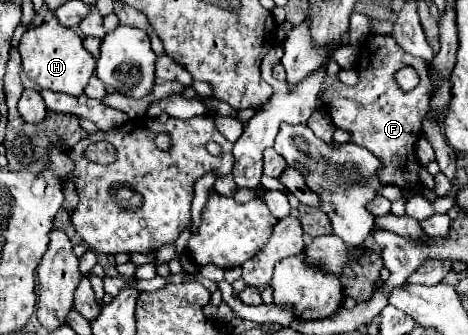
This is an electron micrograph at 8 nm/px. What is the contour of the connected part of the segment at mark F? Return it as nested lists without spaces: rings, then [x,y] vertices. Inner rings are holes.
[[[372,33],[366,37],[366,41],[360,47],[356,73],[358,73],[358,83],[354,87],[336,81],[328,85],[326,91],[322,93],[322,101],[328,107],[328,115],[332,117],[332,123],[338,129],[350,133],[350,143],[366,147],[370,153],[374,153],[380,159],[382,169],[378,171],[378,179],[382,185],[396,185],[400,189],[408,187],[410,183],[416,185],[420,163],[416,159],[414,147],[416,141],[420,139],[422,121],[424,115],[428,113],[430,95],[432,95],[430,77],[424,59],[416,59],[405,53],[392,35]],[[404,65],[414,67],[420,75],[420,85],[408,93],[402,91],[394,81],[394,73]]]

